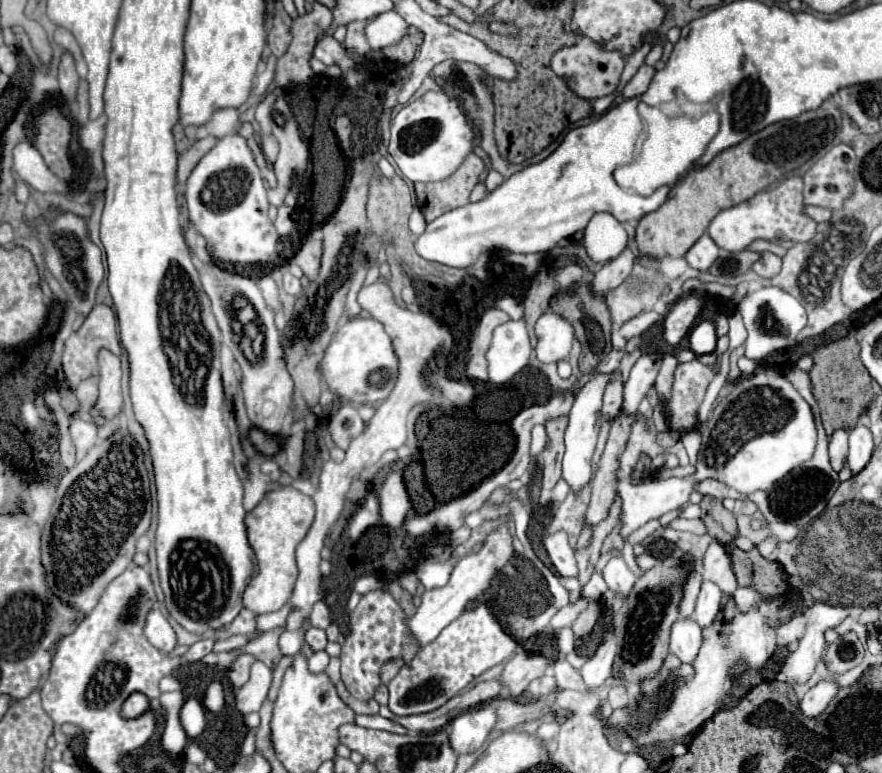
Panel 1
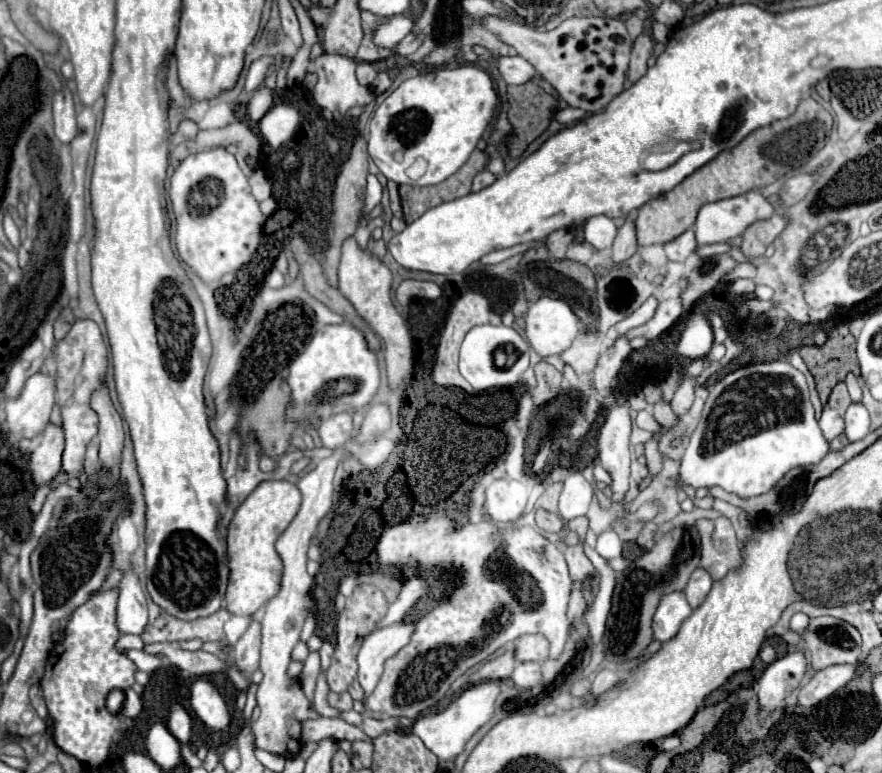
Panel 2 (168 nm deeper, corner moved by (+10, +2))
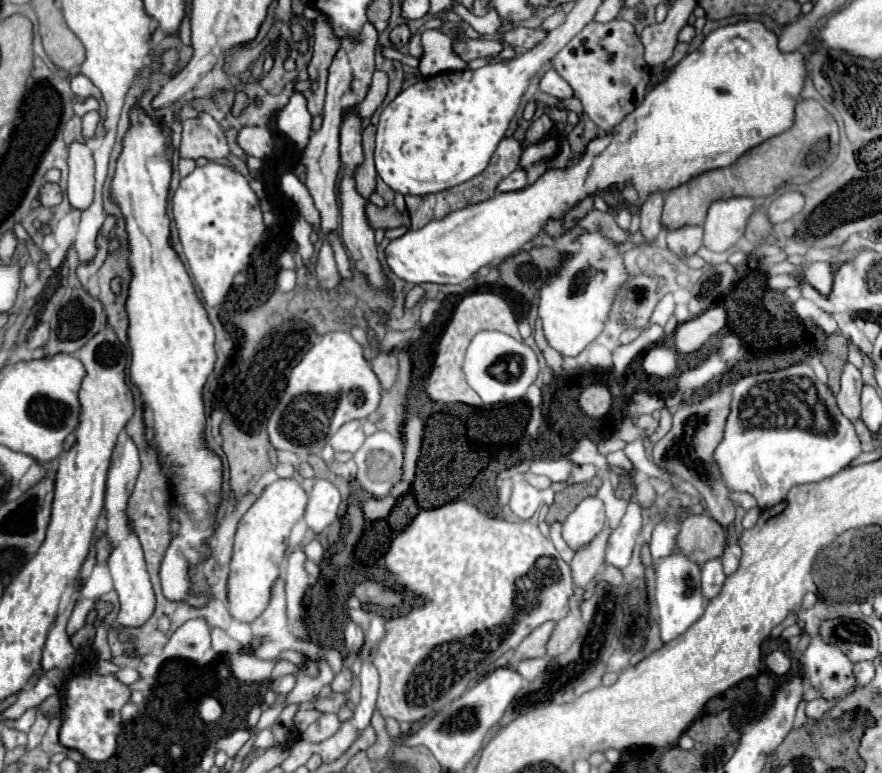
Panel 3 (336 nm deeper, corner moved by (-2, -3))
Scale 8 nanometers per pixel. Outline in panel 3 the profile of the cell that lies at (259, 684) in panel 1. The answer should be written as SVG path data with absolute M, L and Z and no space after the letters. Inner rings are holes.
M278 578L272 588L272 598L268 608L252 622L252 642L250 648L260 660L276 660L280 652L294 650L296 638L288 630L286 600L284 600L284 580Z

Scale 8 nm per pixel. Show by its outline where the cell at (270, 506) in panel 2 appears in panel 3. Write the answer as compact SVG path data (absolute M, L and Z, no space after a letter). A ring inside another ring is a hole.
M294 478L276 480L264 488L252 508L242 516L236 530L228 578L228 610L236 620L256 620L270 602L274 580L280 576L280 564L286 558L290 530L304 516L306 502L308 496Z

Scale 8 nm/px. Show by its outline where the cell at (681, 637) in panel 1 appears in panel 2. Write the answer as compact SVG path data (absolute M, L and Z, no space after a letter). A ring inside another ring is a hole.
M674 591L660 597L658 609L652 619L652 631L658 641L672 639L678 633L678 627L684 619L690 617L692 607L686 601L686 595L682 591Z

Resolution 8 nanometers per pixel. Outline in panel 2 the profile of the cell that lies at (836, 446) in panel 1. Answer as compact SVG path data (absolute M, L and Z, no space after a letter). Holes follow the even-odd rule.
M844 381L836 383L836 387L832 389L832 393L822 409L822 415L820 415L820 427L826 435L826 439L832 441L836 435L840 435L844 431L844 413L850 403L852 401L850 401L848 389L846 389L846 383Z

